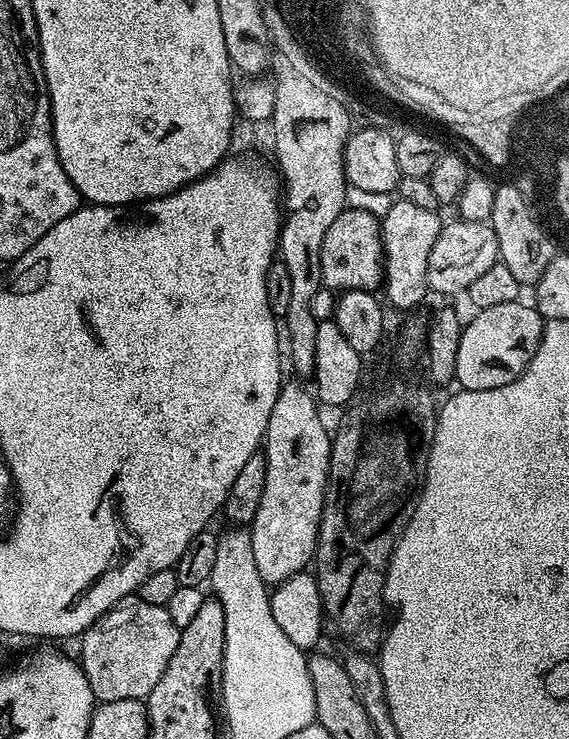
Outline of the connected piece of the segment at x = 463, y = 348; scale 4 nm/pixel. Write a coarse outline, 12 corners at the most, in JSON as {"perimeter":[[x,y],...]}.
{"perimeter":[[520,300],[463,325],[455,383],[494,390],[530,366],[545,319]]}

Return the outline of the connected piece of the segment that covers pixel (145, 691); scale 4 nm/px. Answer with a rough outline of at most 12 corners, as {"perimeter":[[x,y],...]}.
{"perimeter":[[122,600],[78,640],[100,704],[147,701],[180,630]]}

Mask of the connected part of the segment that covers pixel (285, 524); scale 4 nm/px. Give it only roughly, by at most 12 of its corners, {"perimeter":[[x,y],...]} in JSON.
{"perimeter":[[288,383],[262,445],[250,525],[268,586],[316,555],[330,432]]}

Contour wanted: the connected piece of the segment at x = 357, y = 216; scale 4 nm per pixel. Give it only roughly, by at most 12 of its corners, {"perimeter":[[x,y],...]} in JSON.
{"perimeter":[[344,209],[322,238],[321,285],[383,285],[380,220]]}

